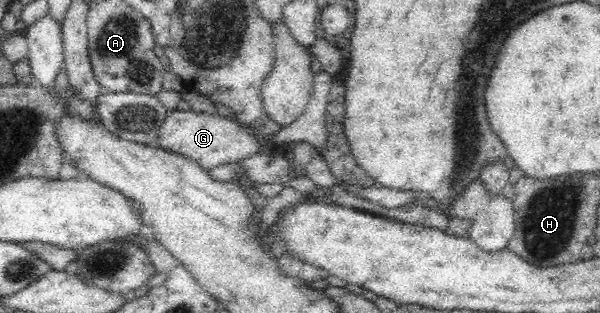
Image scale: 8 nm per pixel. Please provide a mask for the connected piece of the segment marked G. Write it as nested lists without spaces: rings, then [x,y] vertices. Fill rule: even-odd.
[[[191,109],[169,111],[158,134],[158,146],[167,152],[188,156],[207,171],[221,164],[242,161],[260,151],[260,144],[243,122],[233,121],[217,113],[197,113]]]

